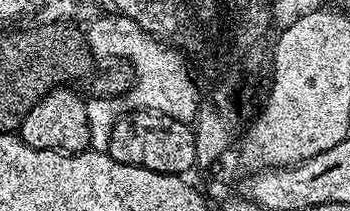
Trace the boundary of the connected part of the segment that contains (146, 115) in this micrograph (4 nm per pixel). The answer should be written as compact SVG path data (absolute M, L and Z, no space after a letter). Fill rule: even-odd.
M133 108L128 112L130 114L122 113L115 128L111 128L111 140L107 151L115 160L119 160L119 164L131 164L147 168L151 172L182 176L188 175L188 170L197 166L196 136L190 123L180 122L154 110Z

